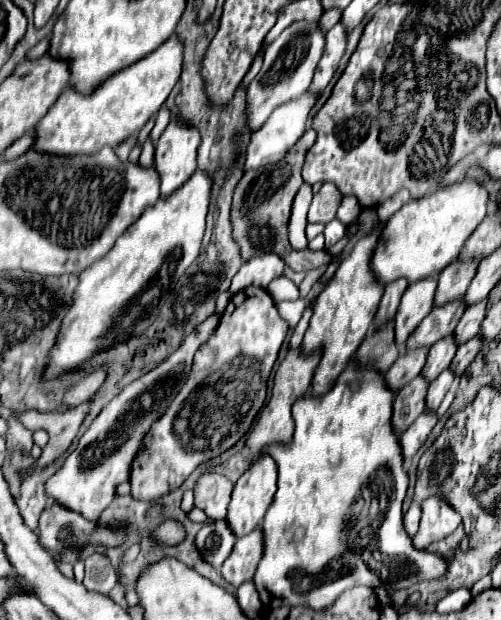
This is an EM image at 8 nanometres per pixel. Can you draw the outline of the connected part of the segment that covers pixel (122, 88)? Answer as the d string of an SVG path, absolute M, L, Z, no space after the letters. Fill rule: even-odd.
M170 36L158 50L144 56L136 64L120 70L118 74L110 76L104 84L100 84L90 96L78 94L72 88L64 88L58 100L52 104L52 108L46 112L46 116L36 124L34 128L34 150L44 150L44 154L96 154L96 150L102 150L104 146L118 148L128 136L136 134L164 104L170 90L180 78L180 64L182 64L182 44L176 36Z

